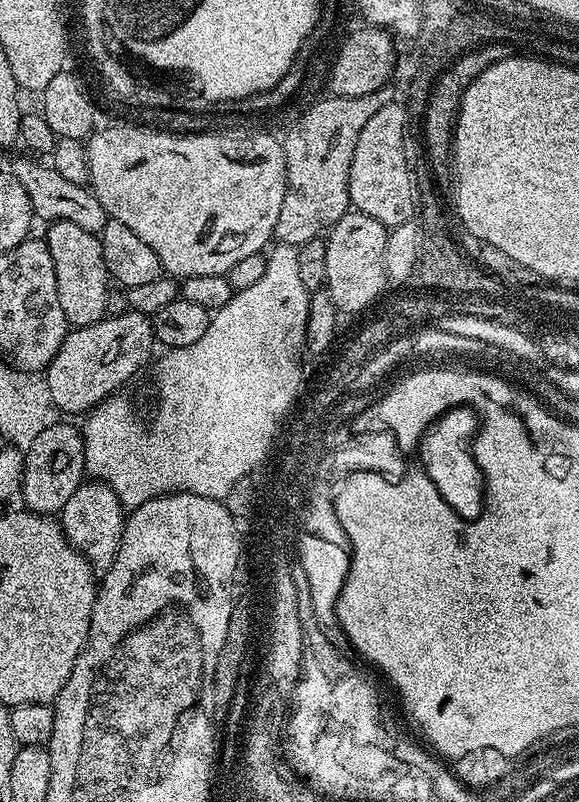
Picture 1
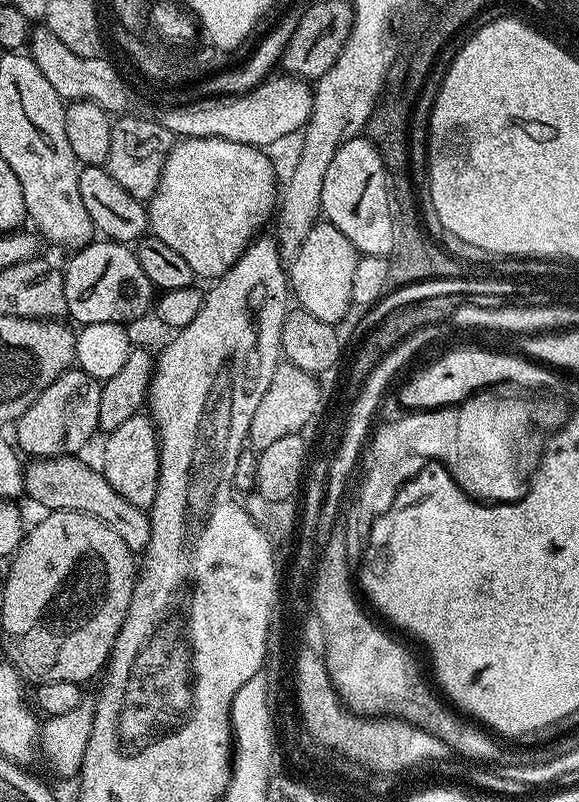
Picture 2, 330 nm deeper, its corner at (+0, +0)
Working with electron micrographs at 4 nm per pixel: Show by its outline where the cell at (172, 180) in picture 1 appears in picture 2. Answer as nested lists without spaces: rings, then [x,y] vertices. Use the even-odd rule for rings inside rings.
[[[180,138],[173,143],[170,154],[164,163],[164,169],[160,175],[160,181],[156,187],[156,193],[152,199],[147,201],[148,209],[148,227],[151,235],[156,236],[162,242],[166,242],[166,246],[172,247],[177,254],[182,254],[182,259],[190,265],[193,277],[209,276],[215,278],[226,274],[226,270],[230,270],[230,266],[234,266],[243,252],[248,249],[249,244],[257,239],[260,227],[268,220],[268,215],[273,215],[274,207],[278,202],[278,184],[276,188],[276,172],[272,169],[272,164],[268,161],[267,151],[255,148],[249,144],[242,142],[230,142],[226,138]]]

